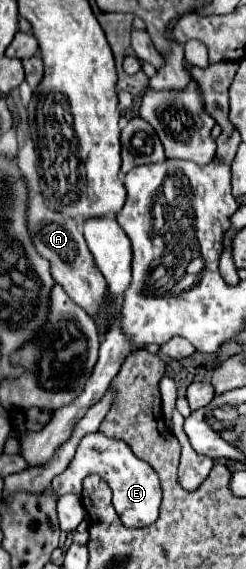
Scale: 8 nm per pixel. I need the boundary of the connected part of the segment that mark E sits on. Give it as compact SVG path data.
M100 431L84 435L72 463L66 467L64 473L60 473L52 481L52 489L58 497L68 495L68 493L74 493L80 497L82 481L88 475L100 475L102 479L106 479L106 483L110 485L110 489L114 493L114 509L126 527L142 529L142 527L152 525L158 519L158 511L160 511L160 503L162 503L160 479L146 461L140 461L132 453L132 449L124 443L124 439L112 439Z

